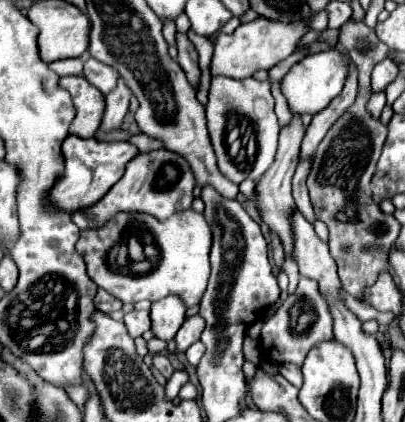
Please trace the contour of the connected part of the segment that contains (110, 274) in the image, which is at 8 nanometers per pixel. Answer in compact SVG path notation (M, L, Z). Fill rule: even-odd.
M193 210L173 214L169 218L169 224L163 224L163 222L159 222L159 220L155 220L153 216L147 216L147 214L125 214L125 212L121 212L101 228L83 230L81 238L77 242L77 250L85 258L89 278L99 288L103 288L109 294L113 294L115 298L119 298L123 304L135 304L135 302L141 302L141 300L155 302L155 300L161 300L169 294L177 294L181 300L185 300L187 306L193 306L201 300L201 296L207 288L207 280L209 280L211 228L209 228L207 220L203 218L203 214L193 212ZM129 236L137 236L139 242L143 244L143 250L145 250L145 260L143 262L133 262L127 256L127 248L121 250L121 244L127 246Z

